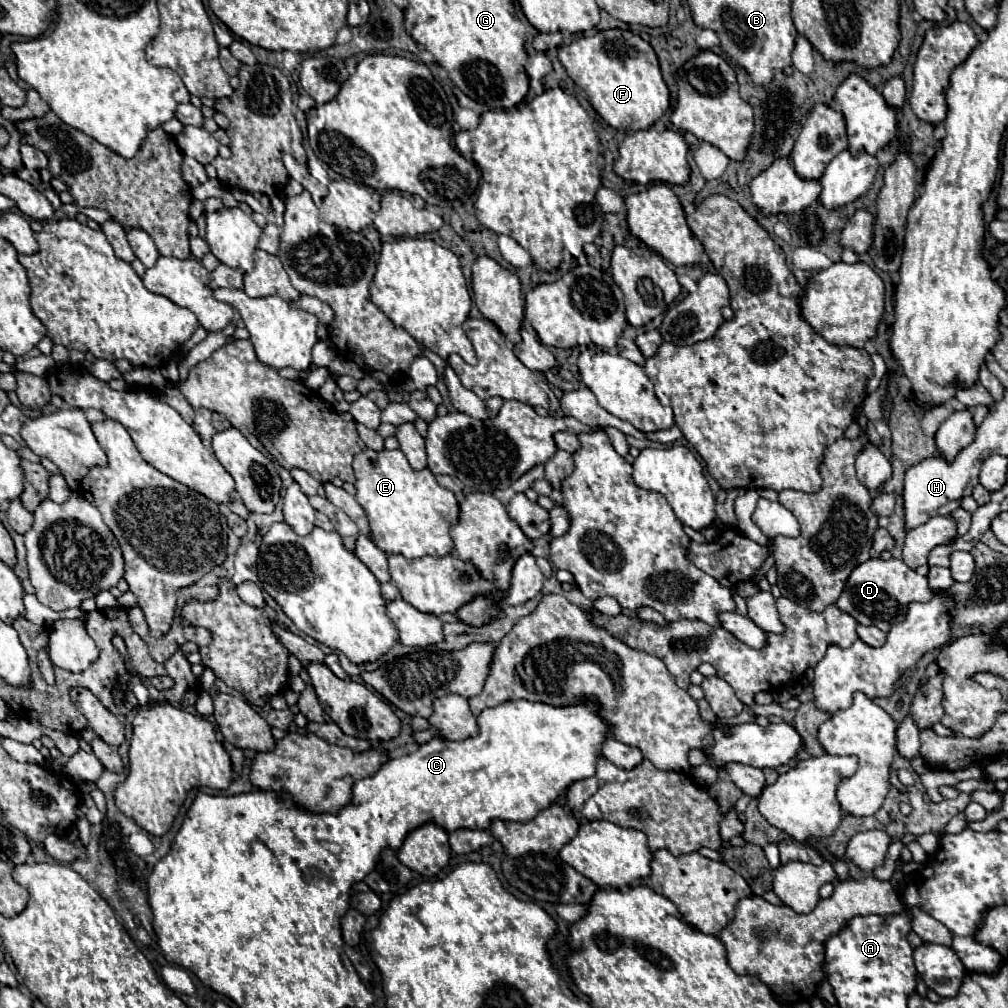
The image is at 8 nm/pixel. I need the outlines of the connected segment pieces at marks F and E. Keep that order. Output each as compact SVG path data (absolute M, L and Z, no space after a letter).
M608 29L592 37L580 37L560 47L558 59L570 79L586 93L596 113L614 129L648 129L670 107L670 91L662 79L658 57L650 43L632 31Z
M364 449L354 455L354 487L356 501L366 511L372 541L384 553L400 553L406 559L416 557L444 557L454 545L450 539L450 525L458 521L458 501L452 491L440 487L430 469L414 471L400 449L372 451Z

